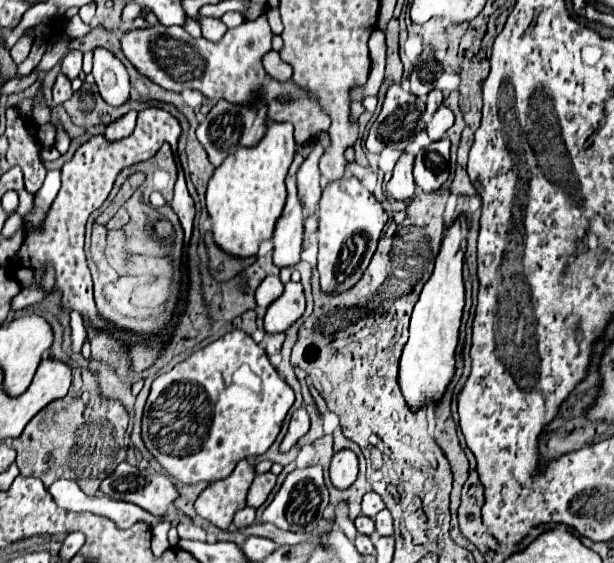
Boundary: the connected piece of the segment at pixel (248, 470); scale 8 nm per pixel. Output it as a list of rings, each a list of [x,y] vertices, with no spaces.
[[[239,461],[227,479],[211,483],[201,491],[195,501],[197,515],[219,529],[227,529],[233,523],[233,515],[245,507],[247,491],[253,479],[255,469],[247,461]]]

